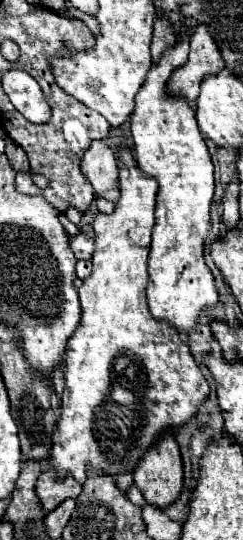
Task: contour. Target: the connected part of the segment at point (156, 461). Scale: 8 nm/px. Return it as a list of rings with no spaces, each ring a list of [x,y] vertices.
[[[162,434],[134,468],[134,484],[142,490],[148,504],[166,508],[182,488],[182,458],[172,434]]]

